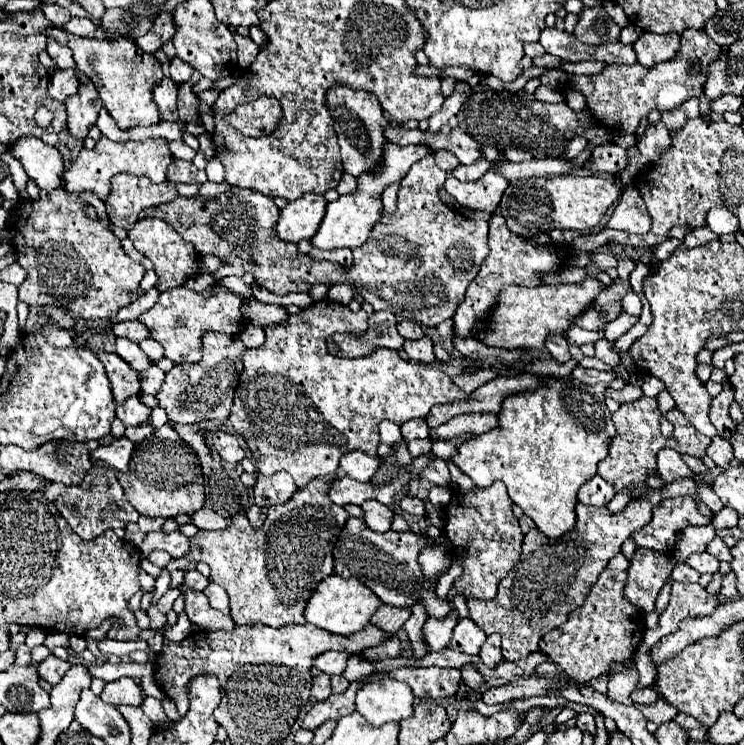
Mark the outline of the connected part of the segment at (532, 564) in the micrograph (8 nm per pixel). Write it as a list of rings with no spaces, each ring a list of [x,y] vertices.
[[[681,477],[679,481],[663,485],[661,489],[643,489],[641,497],[635,497],[625,505],[623,511],[613,515],[607,507],[577,503],[577,525],[563,537],[551,539],[539,529],[531,529],[523,539],[523,553],[519,563],[499,583],[497,595],[489,601],[467,599],[471,619],[487,635],[499,633],[503,637],[503,659],[517,661],[527,657],[539,649],[539,641],[545,633],[567,621],[569,613],[585,601],[591,585],[597,581],[607,561],[619,553],[623,541],[627,541],[635,529],[651,521],[653,507],[657,507],[659,501],[683,495],[693,497],[702,514],[709,518],[713,516],[698,499],[697,483],[691,477]]]

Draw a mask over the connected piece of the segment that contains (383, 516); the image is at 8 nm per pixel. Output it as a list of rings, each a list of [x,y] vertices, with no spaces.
[[[367,499],[367,501],[361,505],[361,509],[363,509],[363,513],[365,513],[363,519],[365,519],[365,523],[369,525],[369,529],[373,529],[373,531],[377,531],[377,533],[389,531],[391,519],[393,519],[393,511],[391,511],[387,505],[383,505],[383,503],[375,501],[375,499]]]

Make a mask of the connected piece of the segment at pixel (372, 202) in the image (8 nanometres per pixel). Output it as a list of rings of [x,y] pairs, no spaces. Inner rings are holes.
[[[385,143],[383,145],[383,155],[381,155],[381,161],[377,163],[377,167],[373,171],[361,173],[357,177],[355,193],[341,195],[337,201],[327,205],[327,213],[325,213],[321,225],[319,225],[319,231],[311,239],[313,247],[319,247],[319,249],[339,249],[339,247],[355,249],[355,247],[359,247],[369,237],[369,231],[373,229],[373,225],[381,217],[381,211],[383,211],[383,199],[381,199],[383,191],[391,183],[401,181],[407,175],[407,171],[411,169],[413,163],[429,157],[431,153],[433,153],[433,149],[429,145],[423,145],[423,143],[419,143],[419,145],[405,145],[405,147],[395,145],[395,143]]]

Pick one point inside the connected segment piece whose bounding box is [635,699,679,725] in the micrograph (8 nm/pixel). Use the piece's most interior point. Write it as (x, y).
(659, 712)

